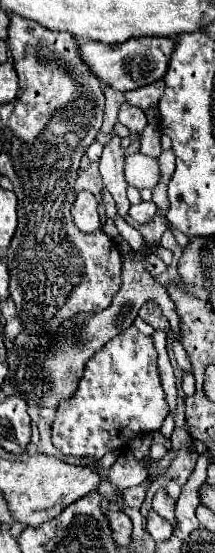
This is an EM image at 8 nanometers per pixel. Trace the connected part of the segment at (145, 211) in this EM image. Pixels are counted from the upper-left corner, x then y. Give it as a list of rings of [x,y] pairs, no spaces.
[[[141,201],[137,205],[131,205],[129,209],[129,215],[137,221],[137,223],[149,223],[153,219],[157,211],[157,205],[153,201]]]

